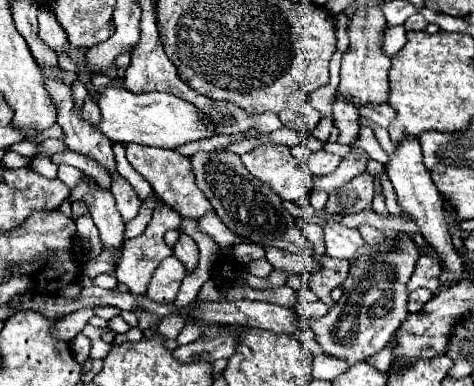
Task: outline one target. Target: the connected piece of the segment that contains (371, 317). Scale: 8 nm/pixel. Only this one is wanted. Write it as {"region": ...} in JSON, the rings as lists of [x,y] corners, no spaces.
{"region":[[[398,233],[396,239],[398,243],[394,251],[378,255],[360,255],[354,265],[350,265],[350,273],[342,283],[342,297],[324,317],[300,319],[302,329],[310,329],[316,335],[316,341],[322,345],[326,355],[344,359],[350,365],[364,361],[366,357],[384,349],[390,343],[398,325],[406,319],[406,283],[412,277],[420,253],[408,233]]]}

